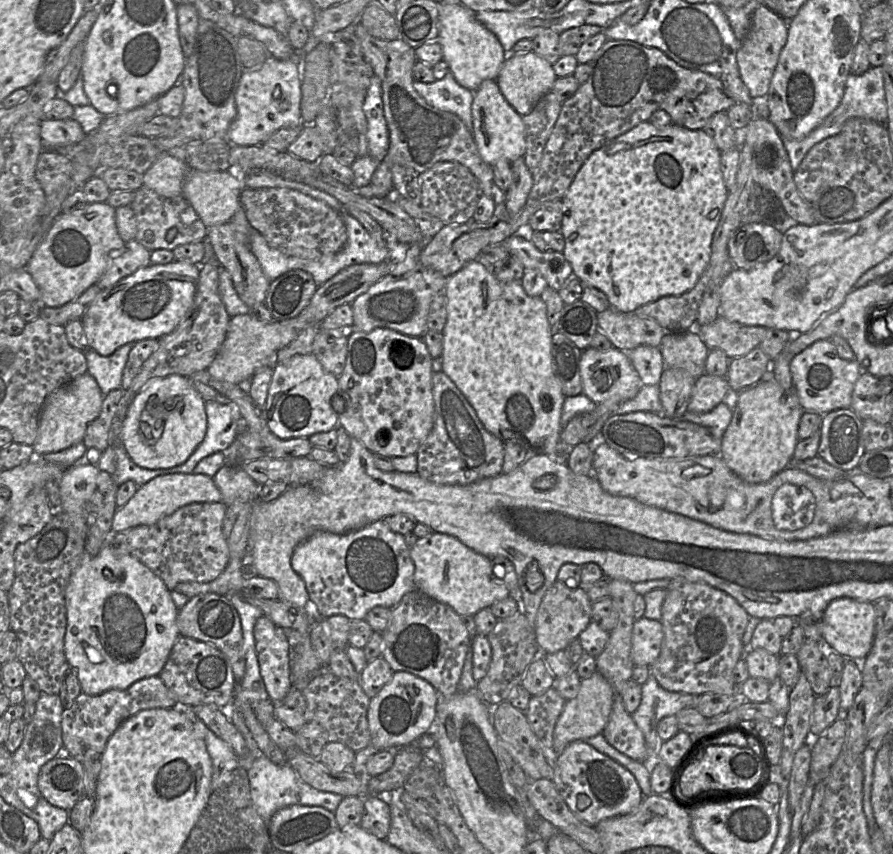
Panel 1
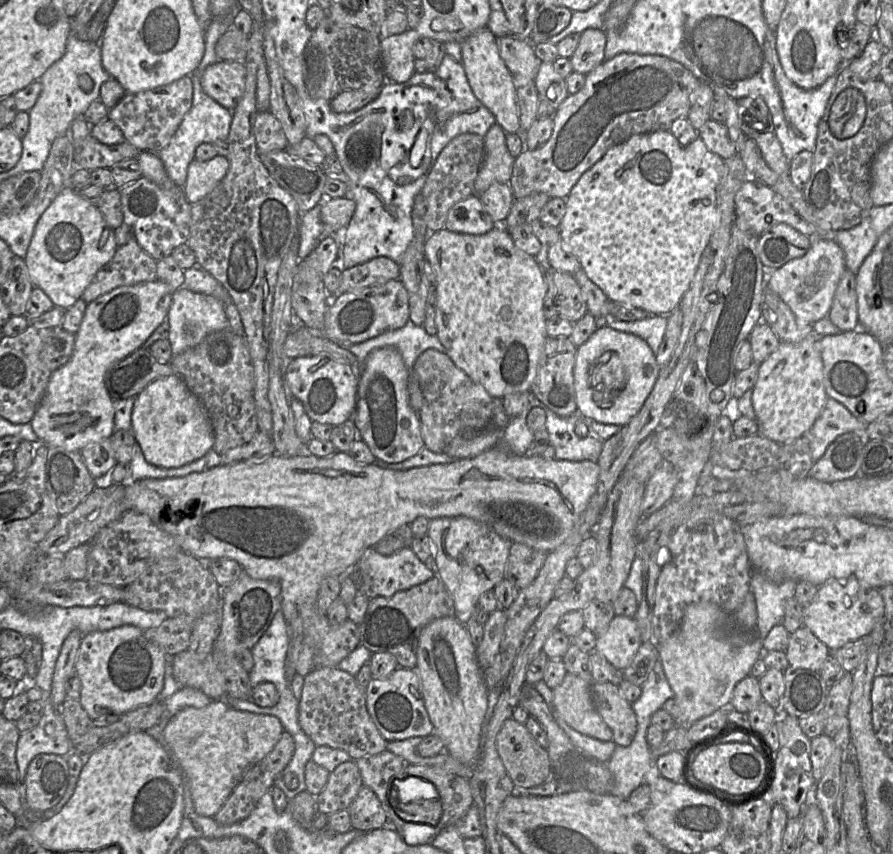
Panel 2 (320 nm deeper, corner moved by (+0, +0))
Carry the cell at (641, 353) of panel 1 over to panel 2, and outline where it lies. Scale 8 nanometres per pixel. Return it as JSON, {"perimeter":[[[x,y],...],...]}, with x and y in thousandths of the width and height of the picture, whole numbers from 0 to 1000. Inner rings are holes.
{"perimeter":[[[727,370],[711,376],[697,376],[683,372],[680,381],[688,386],[718,395],[735,416],[747,384],[747,374],[745,370]]]}

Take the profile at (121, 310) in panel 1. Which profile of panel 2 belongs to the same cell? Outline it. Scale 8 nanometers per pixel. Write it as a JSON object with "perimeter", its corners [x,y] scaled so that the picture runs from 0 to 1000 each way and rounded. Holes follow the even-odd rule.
{"perimeter":[[[181,329],[137,335],[115,344],[96,358],[90,384],[84,391],[82,413],[67,431],[57,437],[50,460],[35,492],[37,505],[46,520],[90,529],[95,523],[123,513],[128,502],[128,477],[118,453],[118,436],[127,425],[134,423],[158,407],[174,385],[187,372],[194,341]]]}

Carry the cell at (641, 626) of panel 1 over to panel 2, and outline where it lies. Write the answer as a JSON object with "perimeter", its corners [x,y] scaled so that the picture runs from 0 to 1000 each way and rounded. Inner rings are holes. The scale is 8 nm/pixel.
{"perimeter":[[[689,720],[680,738],[669,745],[666,763],[691,785],[698,786],[718,754],[718,742],[711,724]]]}

